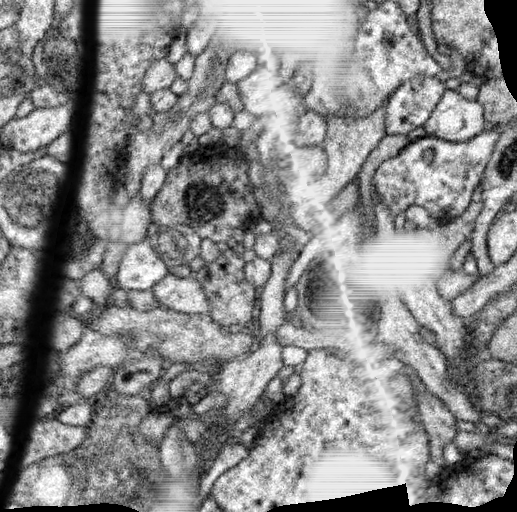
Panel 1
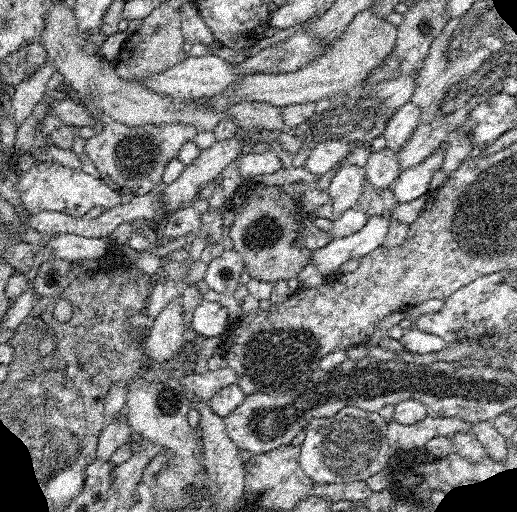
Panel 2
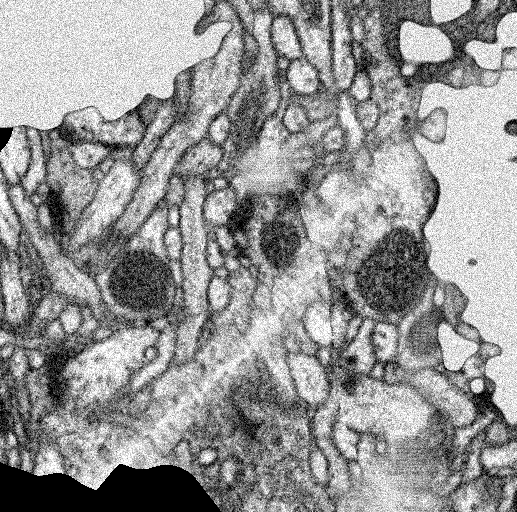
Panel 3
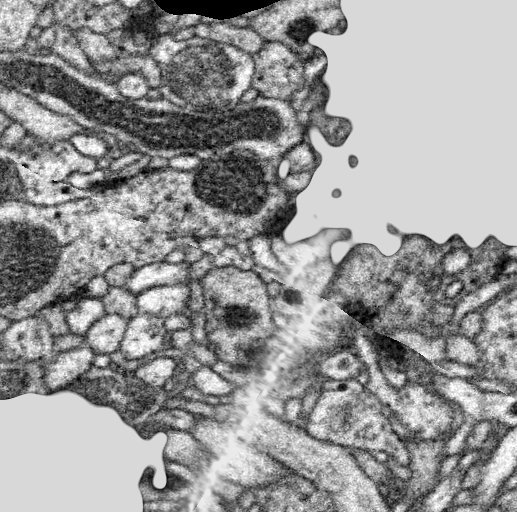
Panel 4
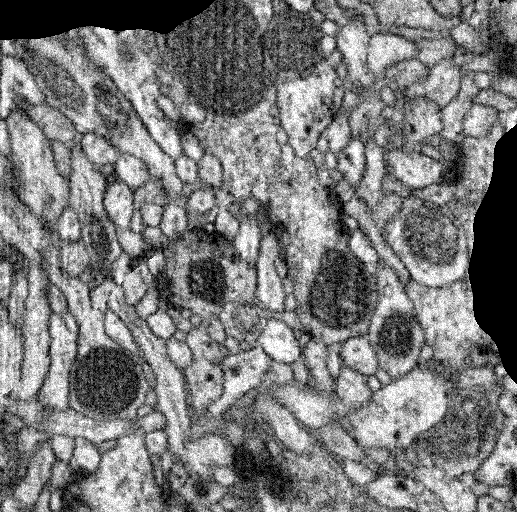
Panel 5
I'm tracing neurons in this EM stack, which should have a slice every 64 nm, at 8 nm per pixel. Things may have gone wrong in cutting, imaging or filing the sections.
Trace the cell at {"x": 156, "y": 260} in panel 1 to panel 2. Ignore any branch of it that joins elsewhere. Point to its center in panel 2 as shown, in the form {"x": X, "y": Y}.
{"x": 210, "y": 319}

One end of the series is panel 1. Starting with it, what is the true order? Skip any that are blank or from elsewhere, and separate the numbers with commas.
1, 5, 3, 2, 4

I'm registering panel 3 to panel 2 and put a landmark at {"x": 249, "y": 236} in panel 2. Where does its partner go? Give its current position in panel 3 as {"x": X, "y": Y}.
{"x": 272, "y": 255}

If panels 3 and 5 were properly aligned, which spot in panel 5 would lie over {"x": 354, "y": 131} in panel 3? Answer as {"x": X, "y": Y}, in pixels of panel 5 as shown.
{"x": 208, "y": 191}

